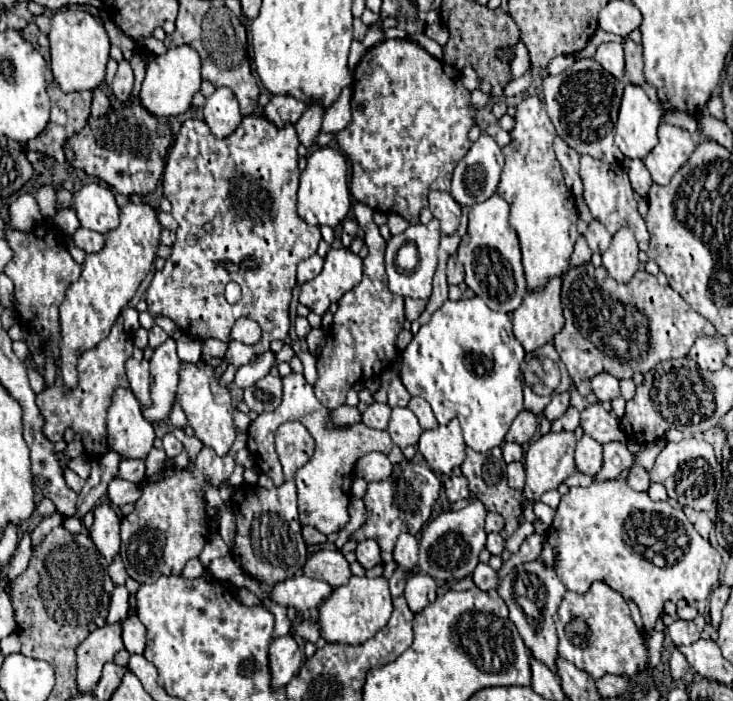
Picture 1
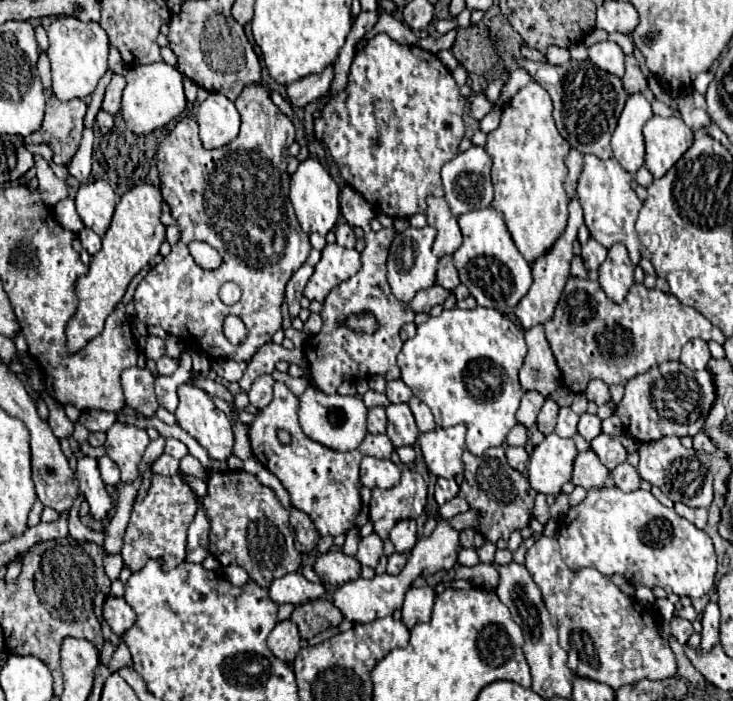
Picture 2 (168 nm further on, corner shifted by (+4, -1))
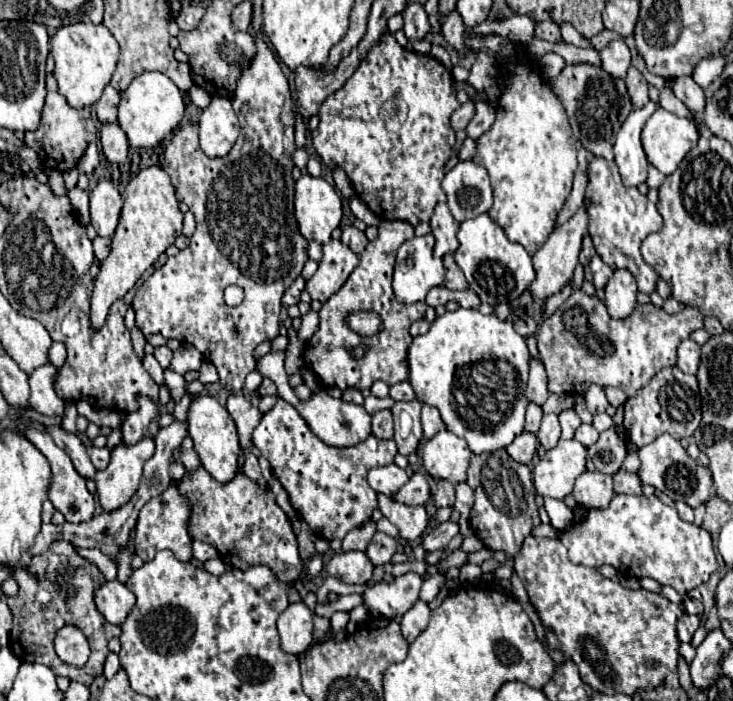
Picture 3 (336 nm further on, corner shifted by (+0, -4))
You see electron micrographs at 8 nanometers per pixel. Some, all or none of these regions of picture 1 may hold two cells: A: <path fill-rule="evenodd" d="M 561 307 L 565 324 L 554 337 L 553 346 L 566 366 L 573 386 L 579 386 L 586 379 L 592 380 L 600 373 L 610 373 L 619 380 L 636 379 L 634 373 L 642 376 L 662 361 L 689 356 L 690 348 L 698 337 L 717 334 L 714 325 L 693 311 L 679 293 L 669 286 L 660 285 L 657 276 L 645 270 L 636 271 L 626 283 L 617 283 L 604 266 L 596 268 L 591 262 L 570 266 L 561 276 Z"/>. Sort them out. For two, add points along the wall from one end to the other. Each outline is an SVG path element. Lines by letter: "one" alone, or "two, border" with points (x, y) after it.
A: one

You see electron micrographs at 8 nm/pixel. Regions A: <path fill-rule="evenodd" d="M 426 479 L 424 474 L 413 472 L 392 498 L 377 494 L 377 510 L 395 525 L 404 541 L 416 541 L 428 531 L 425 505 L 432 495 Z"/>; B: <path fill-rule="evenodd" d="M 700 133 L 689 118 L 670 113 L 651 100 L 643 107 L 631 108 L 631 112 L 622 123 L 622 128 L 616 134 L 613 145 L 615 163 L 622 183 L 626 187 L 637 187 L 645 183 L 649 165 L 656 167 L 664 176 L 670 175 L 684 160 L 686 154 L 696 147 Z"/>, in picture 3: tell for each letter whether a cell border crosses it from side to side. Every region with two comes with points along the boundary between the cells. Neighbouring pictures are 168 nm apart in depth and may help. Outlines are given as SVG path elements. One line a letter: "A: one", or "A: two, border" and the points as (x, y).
A: two, border (391, 499), (404, 504), (424, 507)
B: two, border (656, 105), (652, 114), (645, 121), (640, 134), (641, 146), (649, 164)

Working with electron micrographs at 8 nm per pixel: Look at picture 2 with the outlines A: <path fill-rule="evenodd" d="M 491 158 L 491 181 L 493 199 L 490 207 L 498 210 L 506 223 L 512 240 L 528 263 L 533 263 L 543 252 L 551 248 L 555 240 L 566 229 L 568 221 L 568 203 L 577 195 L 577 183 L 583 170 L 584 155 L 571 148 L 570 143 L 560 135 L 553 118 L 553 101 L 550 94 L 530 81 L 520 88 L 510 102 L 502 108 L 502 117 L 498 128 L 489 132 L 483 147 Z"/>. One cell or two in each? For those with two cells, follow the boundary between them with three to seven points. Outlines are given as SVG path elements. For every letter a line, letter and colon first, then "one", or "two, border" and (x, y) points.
A: two, border (571, 148), (564, 160), (567, 173), (563, 183), (564, 190), (569, 199)

